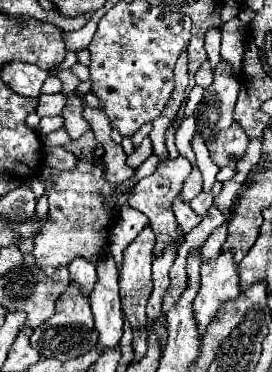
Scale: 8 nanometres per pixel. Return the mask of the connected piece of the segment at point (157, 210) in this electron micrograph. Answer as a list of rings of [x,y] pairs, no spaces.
[[[185,158],[161,162],[161,164],[157,166],[157,170],[155,170],[151,176],[143,178],[143,180],[135,186],[135,190],[131,192],[129,206],[135,208],[135,210],[139,210],[139,212],[143,212],[143,214],[149,218],[151,226],[153,226],[153,232],[155,232],[155,238],[157,238],[155,250],[153,250],[155,256],[159,256],[159,254],[165,250],[165,246],[169,246],[173,240],[179,240],[179,226],[177,226],[177,222],[175,222],[175,216],[173,216],[173,210],[171,210],[171,202],[173,202],[173,198],[179,194],[179,190],[181,190],[181,186],[183,186],[185,178],[189,176],[189,172],[191,172],[191,164],[189,164],[189,160],[185,160]]]

